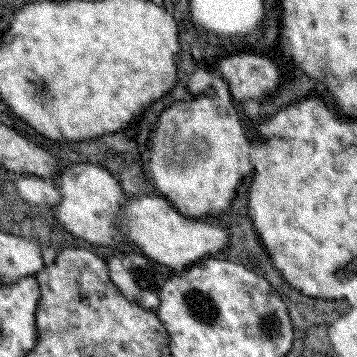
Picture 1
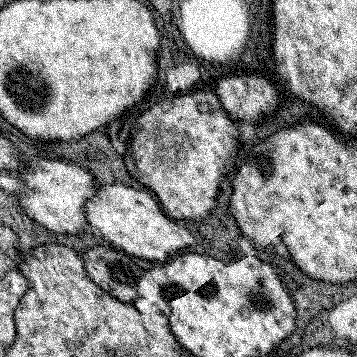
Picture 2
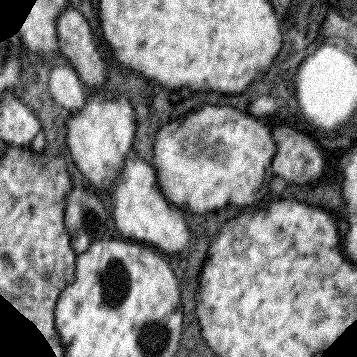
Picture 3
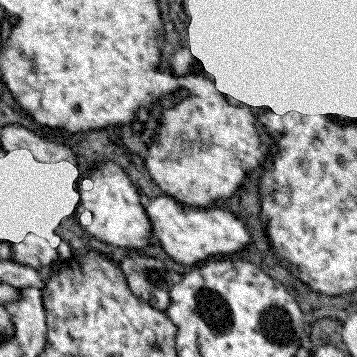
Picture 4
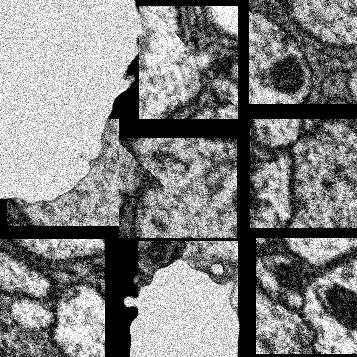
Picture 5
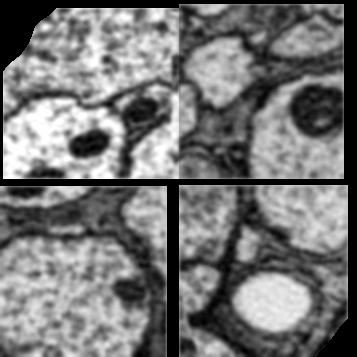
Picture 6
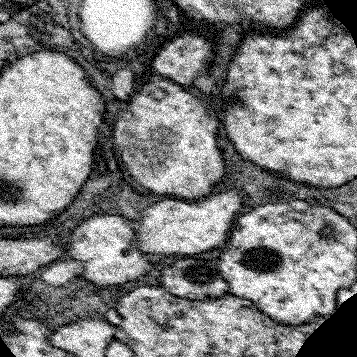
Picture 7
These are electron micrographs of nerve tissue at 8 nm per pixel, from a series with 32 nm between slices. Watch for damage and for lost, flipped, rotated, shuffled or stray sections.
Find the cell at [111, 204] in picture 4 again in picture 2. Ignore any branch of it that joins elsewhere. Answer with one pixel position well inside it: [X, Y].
[57, 197]

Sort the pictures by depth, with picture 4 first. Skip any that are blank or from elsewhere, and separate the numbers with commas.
4, 3, 5, 1, 7, 2, 6

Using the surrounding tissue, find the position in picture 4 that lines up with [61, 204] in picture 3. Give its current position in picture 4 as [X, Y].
[120, 281]

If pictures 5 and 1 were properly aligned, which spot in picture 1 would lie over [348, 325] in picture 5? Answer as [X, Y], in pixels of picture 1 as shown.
[206, 327]

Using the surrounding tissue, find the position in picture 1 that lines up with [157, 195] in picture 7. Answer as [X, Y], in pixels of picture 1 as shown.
[159, 189]

